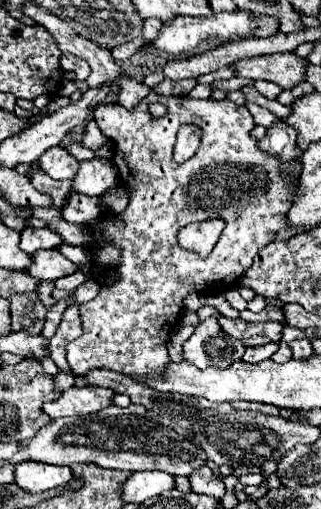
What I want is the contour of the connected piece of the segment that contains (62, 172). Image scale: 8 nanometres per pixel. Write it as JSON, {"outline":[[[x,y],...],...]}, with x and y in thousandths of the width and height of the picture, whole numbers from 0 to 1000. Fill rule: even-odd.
{"outline":[[[171,287],[134,299],[134,306],[121,310],[121,330],[171,354],[202,354],[202,350],[234,346],[246,318],[202,291]]]}

